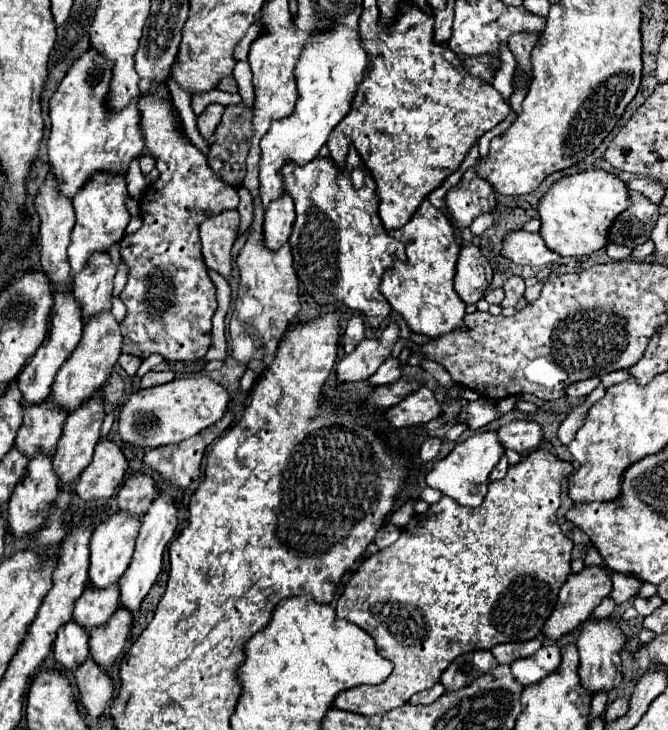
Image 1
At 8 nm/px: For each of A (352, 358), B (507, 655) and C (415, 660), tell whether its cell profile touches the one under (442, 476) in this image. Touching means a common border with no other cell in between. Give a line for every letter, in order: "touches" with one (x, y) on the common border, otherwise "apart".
A: apart
B: apart
C: touches (464, 504)

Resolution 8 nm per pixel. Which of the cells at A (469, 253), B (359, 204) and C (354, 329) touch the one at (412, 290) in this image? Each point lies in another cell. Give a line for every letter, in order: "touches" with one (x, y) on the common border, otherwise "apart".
A: touches (454, 276)
B: touches (391, 266)
C: apart

